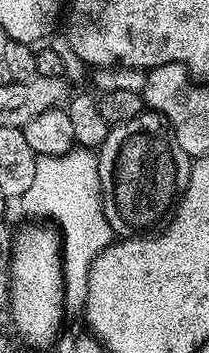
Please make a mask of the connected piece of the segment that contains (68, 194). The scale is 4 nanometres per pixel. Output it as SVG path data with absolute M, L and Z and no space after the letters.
M75 145L63 155L40 155L36 161L33 185L17 199L17 205L36 220L46 220L54 224L61 236L63 256L63 302L68 320L75 319L84 312L87 305L87 278L95 258L113 241L113 232L103 212L103 190L99 180L99 156L92 148Z

